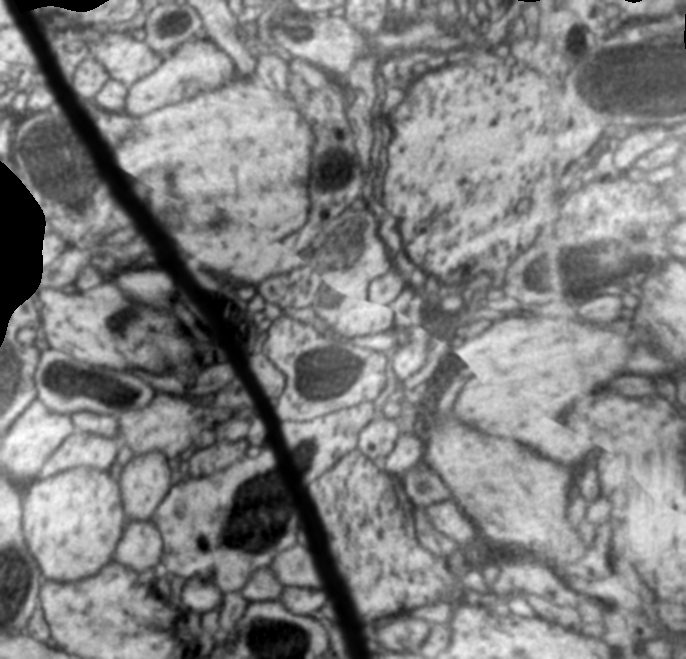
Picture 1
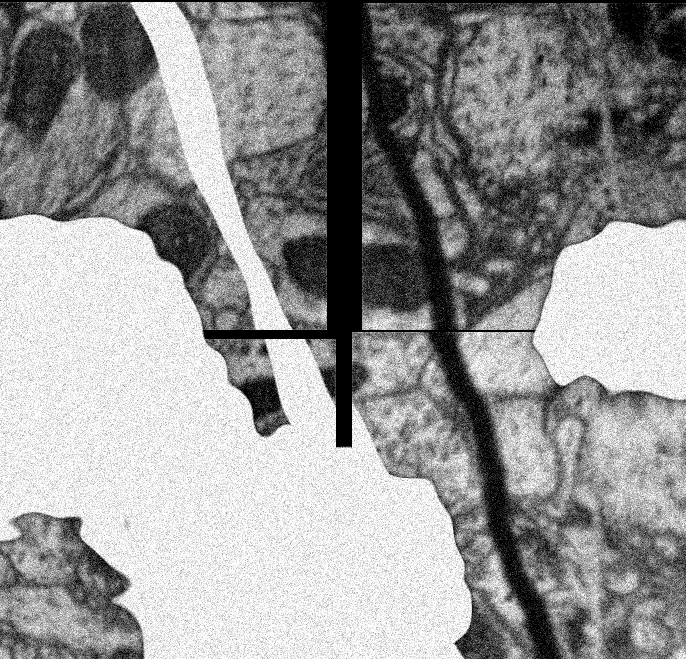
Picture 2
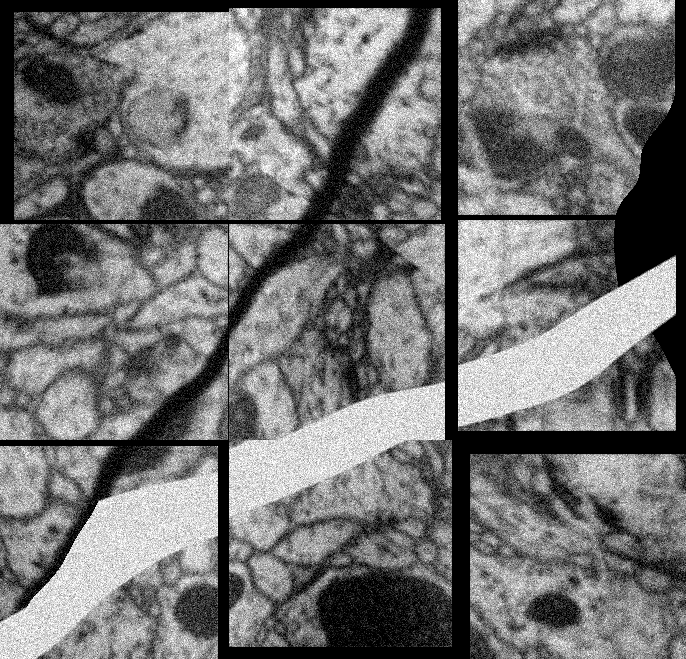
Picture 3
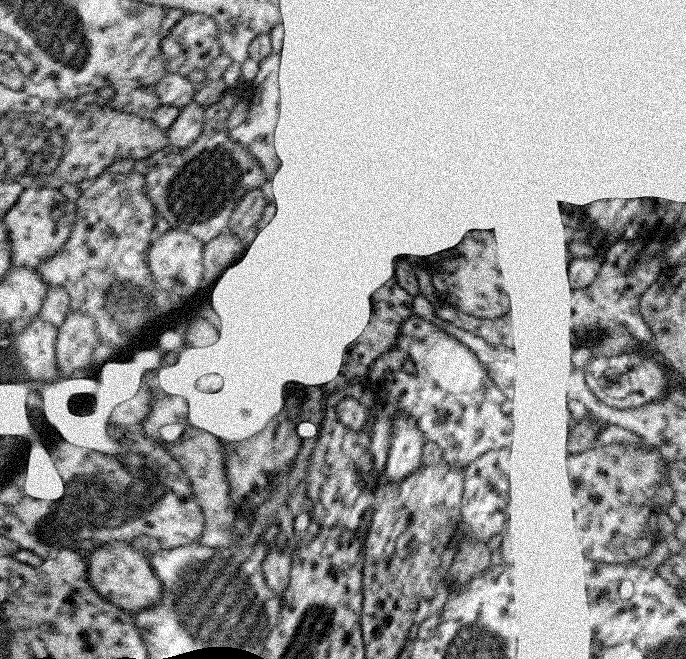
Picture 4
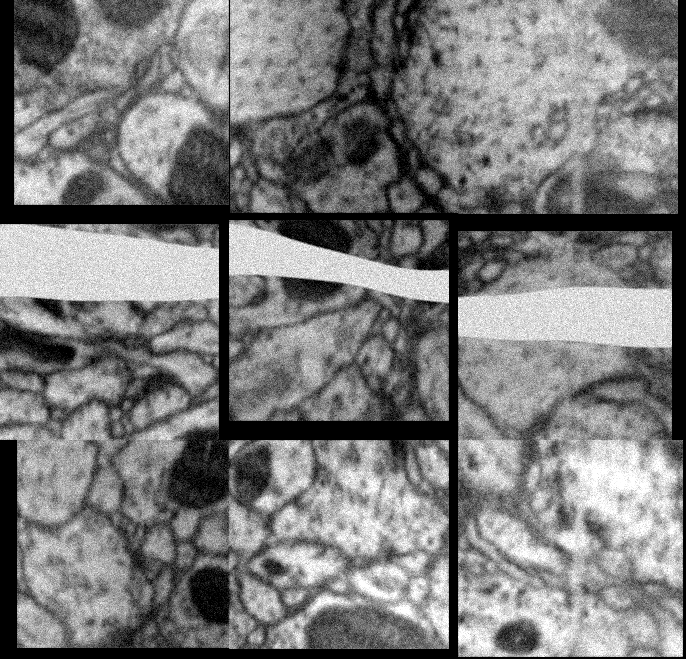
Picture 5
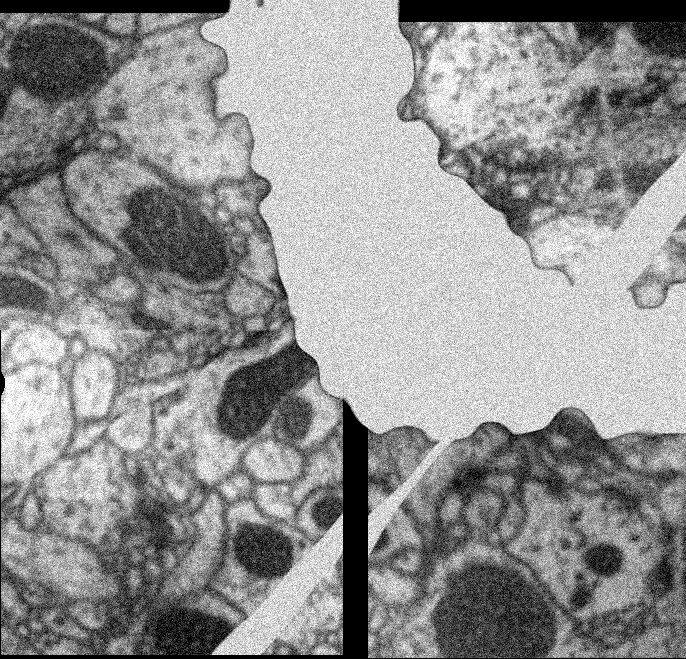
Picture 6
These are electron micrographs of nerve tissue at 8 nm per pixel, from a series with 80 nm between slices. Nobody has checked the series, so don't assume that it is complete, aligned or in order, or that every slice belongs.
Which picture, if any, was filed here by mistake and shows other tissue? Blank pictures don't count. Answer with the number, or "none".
4

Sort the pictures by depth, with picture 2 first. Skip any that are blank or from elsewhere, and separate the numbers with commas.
2, 6, 1, 5, 3

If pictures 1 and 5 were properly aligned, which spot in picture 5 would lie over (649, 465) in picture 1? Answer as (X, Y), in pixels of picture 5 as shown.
(629, 446)

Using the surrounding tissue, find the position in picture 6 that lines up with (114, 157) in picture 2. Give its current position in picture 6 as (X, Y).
(75, 141)

